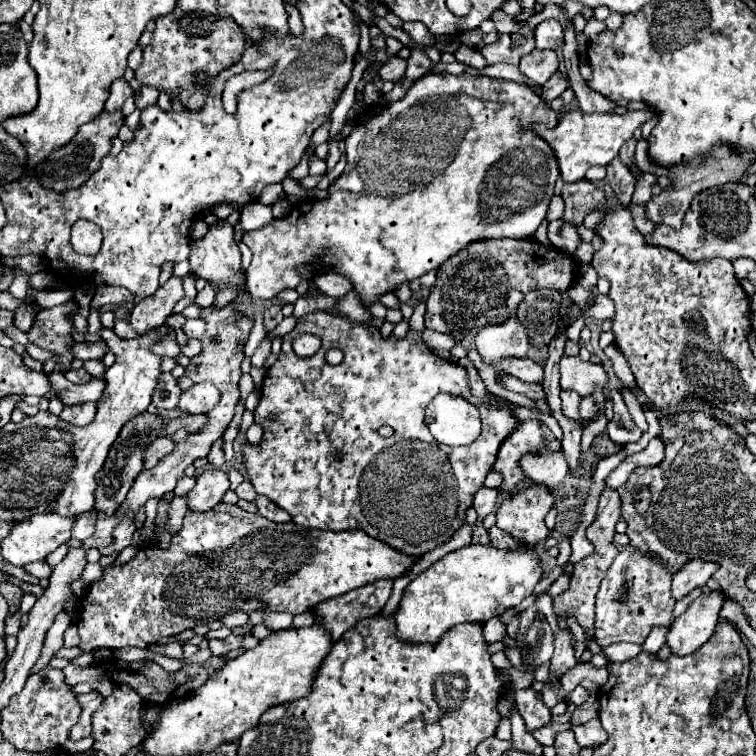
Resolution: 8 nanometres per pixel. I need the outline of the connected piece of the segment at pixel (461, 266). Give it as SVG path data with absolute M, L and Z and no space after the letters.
M535 238L477 240L451 256L437 270L437 282L427 298L425 328L457 336L463 330L483 328L515 316L519 302L527 292L551 288L561 292L561 320L567 320L567 308L573 306L569 288L577 280L579 262L555 246L545 246Z

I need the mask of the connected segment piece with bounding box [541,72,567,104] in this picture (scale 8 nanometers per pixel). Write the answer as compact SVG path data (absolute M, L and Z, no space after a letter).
M557 72L555 76L551 76L551 80L547 80L547 84L541 86L541 98L543 98L543 102L549 104L549 102L555 100L565 88L567 88L567 80Z

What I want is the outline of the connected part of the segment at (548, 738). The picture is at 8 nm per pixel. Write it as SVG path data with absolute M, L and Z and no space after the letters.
M549 722L549 724L545 724L545 726L537 728L537 730L533 730L531 736L533 736L539 744L543 744L543 746L551 746L551 744L553 744L553 736L555 736L557 732L561 732L561 730L569 730L569 728L571 728L571 722L565 722L565 724Z

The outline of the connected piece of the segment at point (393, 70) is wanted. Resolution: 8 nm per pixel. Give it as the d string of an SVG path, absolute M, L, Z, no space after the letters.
M393 56L381 70L379 70L379 76L383 80L393 80L393 82L399 82L405 74L405 68L407 68L407 60L405 58L399 58L399 56Z

